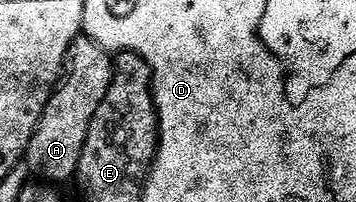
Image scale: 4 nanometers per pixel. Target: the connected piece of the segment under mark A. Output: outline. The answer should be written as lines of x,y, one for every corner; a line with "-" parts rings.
79,38
69,47
67,71
47,102
23,157
34,177
42,176
42,181
53,186
60,186
64,180
72,181
76,177
79,158
87,142
87,130
91,130
91,118
95,118
95,110
103,106
103,98
107,98
112,81
111,56
100,44
89,38

